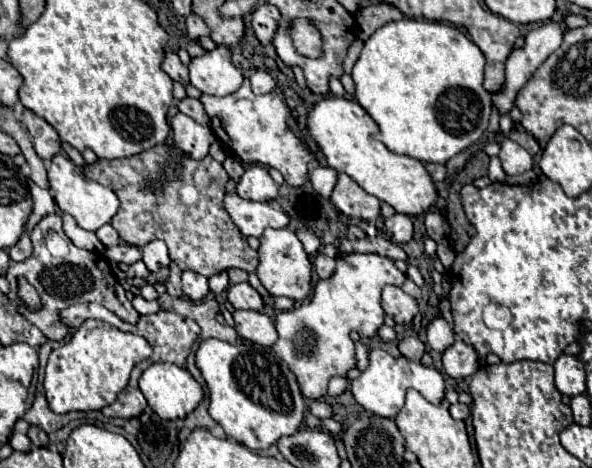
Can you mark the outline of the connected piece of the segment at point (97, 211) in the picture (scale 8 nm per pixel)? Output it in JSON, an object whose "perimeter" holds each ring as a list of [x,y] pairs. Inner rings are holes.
{"perimeter":[[[56,154],[52,158],[50,168],[48,168],[48,182],[50,182],[50,188],[54,190],[54,200],[56,200],[58,208],[62,212],[68,212],[70,216],[74,216],[76,224],[84,230],[96,232],[100,226],[110,222],[112,216],[118,212],[120,202],[118,202],[116,194],[110,188],[86,178],[86,174],[64,154]]]}

